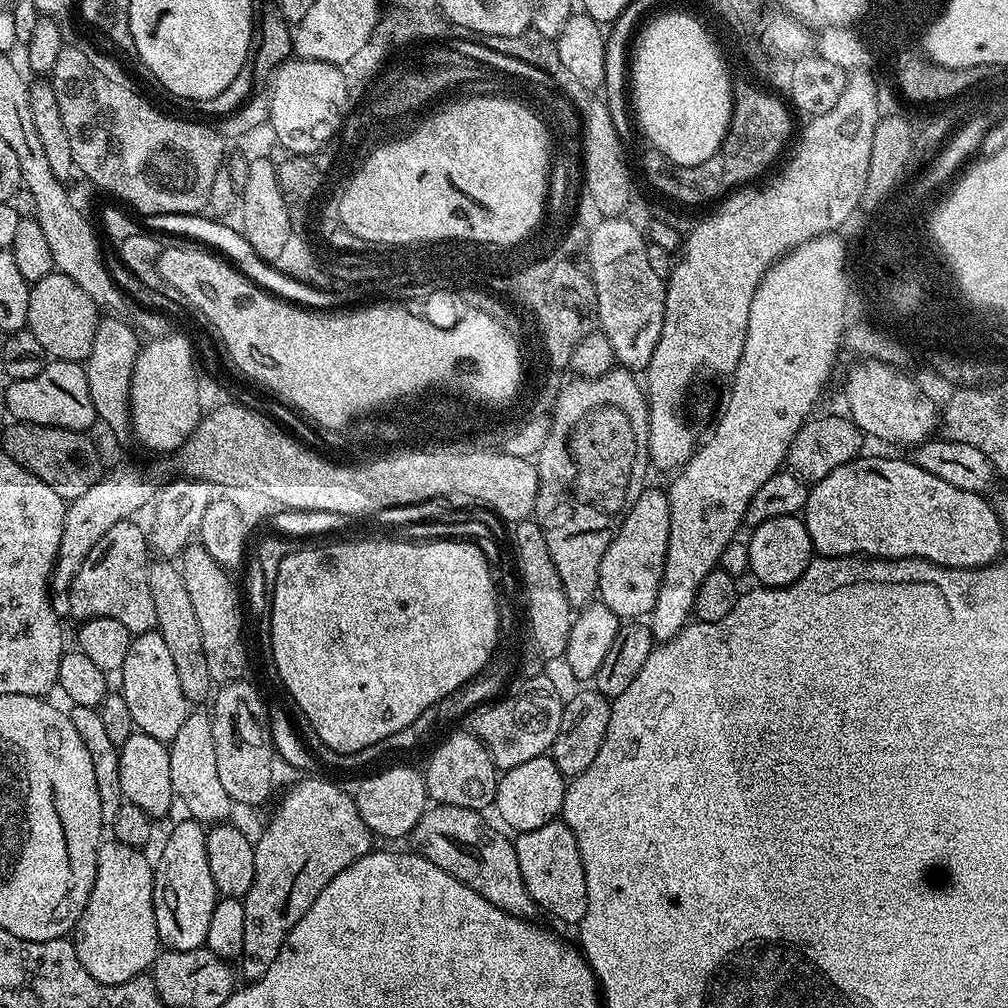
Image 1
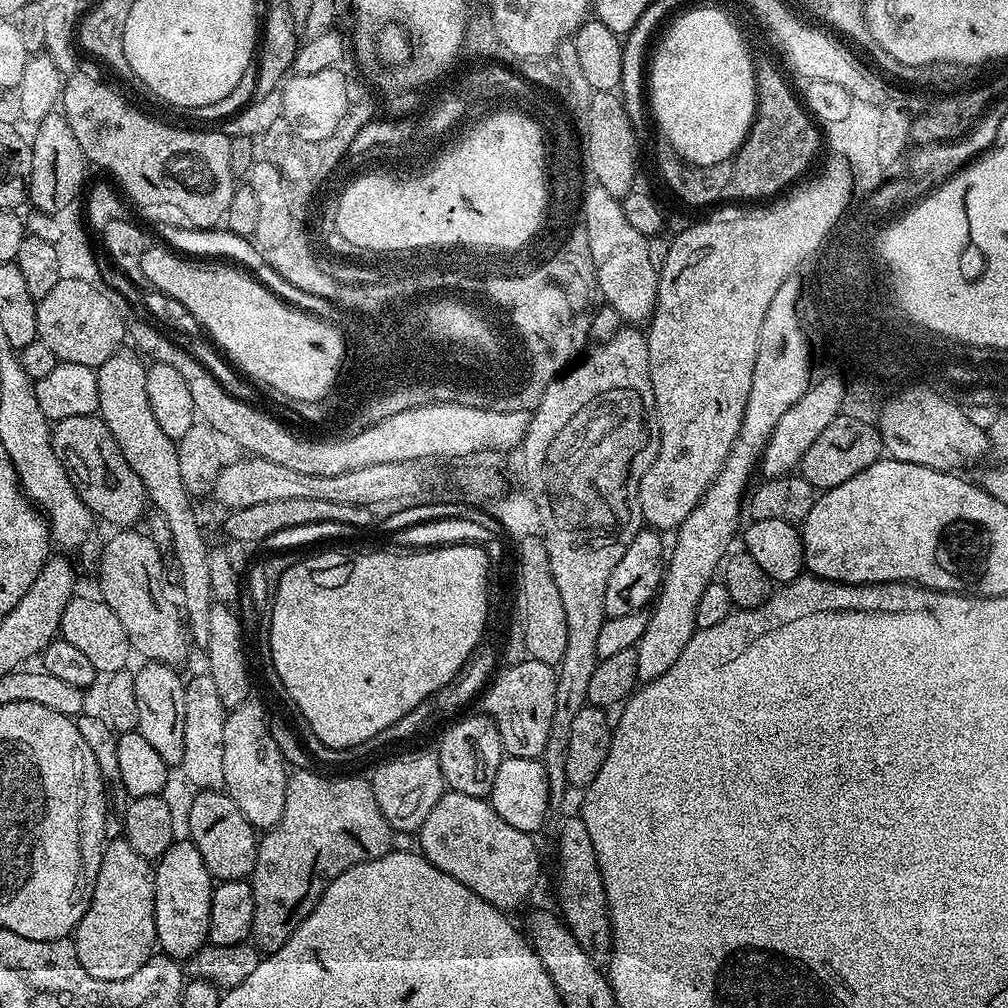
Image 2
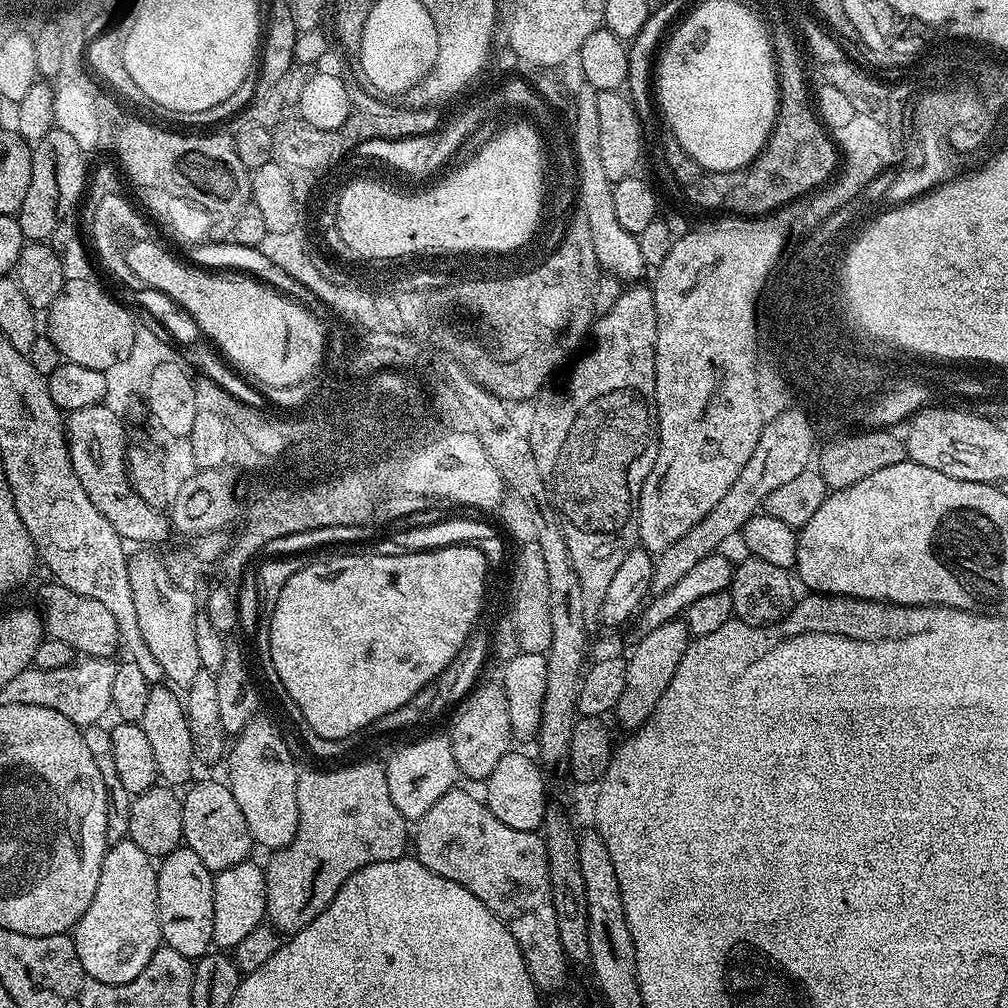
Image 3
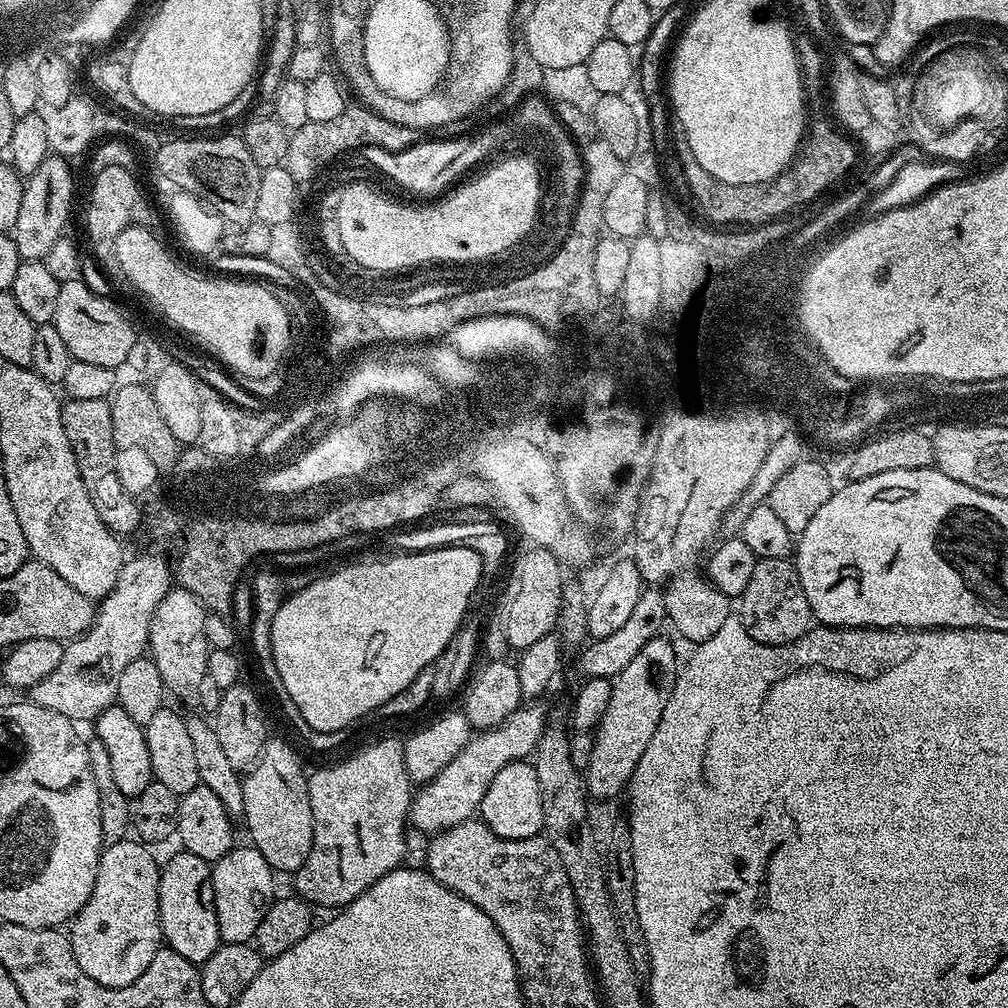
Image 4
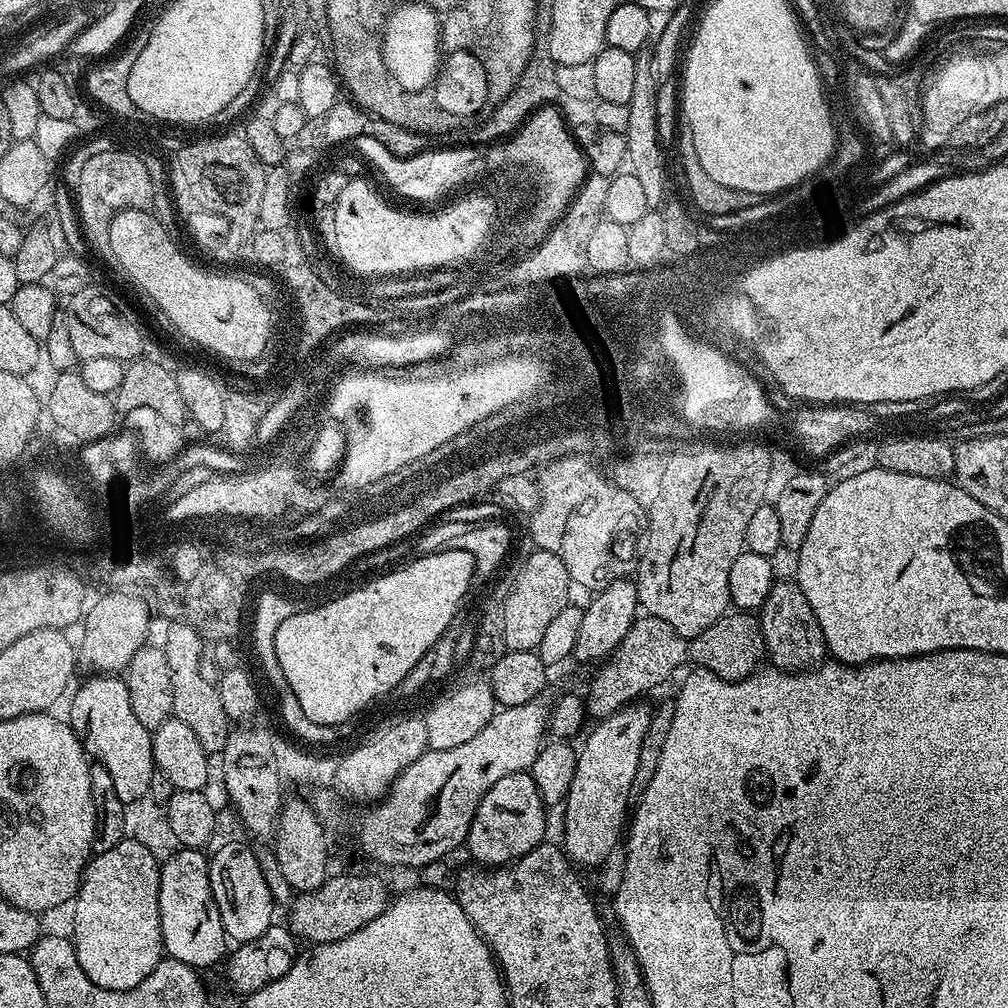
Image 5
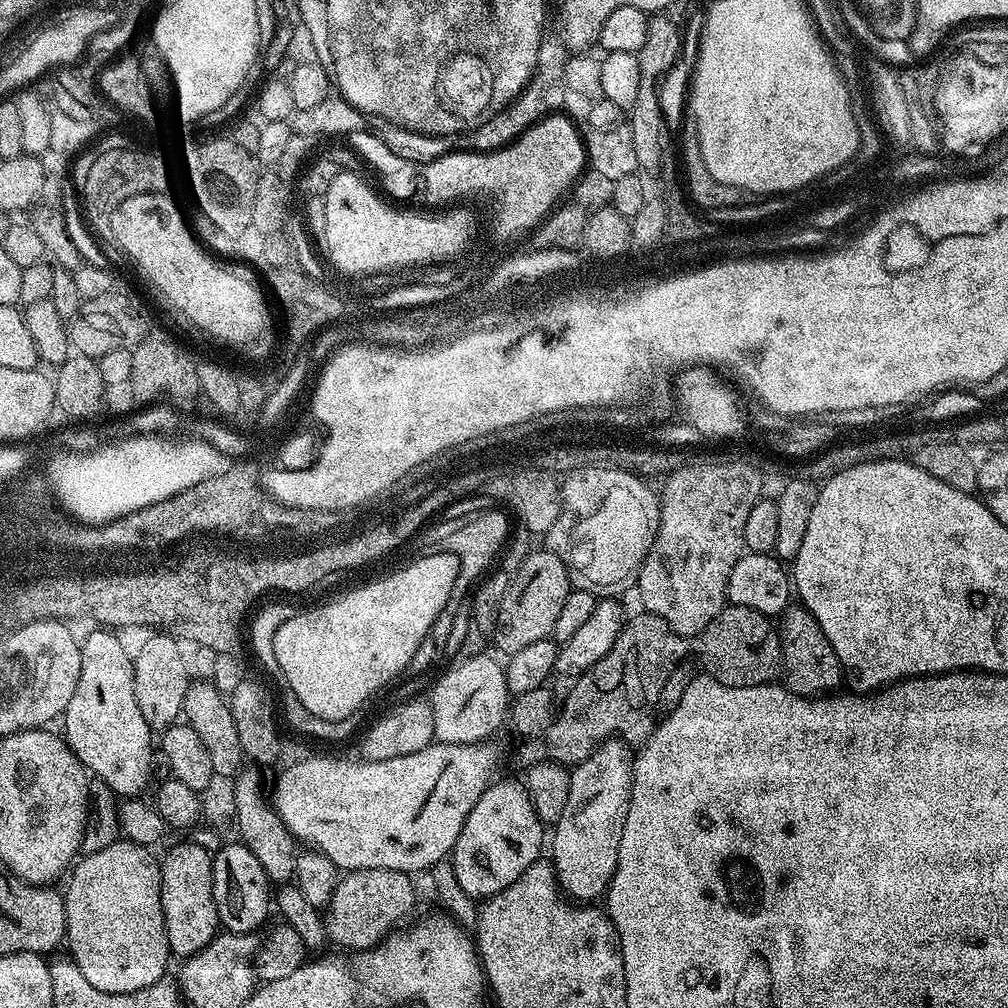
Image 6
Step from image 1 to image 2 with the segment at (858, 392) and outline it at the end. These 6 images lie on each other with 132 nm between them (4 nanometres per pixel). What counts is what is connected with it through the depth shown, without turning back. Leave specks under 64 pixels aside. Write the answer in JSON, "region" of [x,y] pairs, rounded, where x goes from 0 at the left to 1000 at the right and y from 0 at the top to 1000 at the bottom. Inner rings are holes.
{"region":[[[901,383],[890,393],[885,393],[873,409],[871,424],[877,448],[886,456],[903,458],[926,464],[932,468],[952,466],[955,460],[968,456],[976,447],[981,447],[980,430],[972,433],[965,421],[960,421],[950,405],[944,405],[944,397],[935,395],[928,384]]]}

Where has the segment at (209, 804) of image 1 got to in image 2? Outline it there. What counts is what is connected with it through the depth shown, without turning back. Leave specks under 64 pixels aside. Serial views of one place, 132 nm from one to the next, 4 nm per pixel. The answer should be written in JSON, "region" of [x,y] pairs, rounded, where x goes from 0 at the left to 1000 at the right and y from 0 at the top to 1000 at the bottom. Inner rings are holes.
{"region":[[[205,667],[186,674],[184,697],[184,731],[182,732],[182,756],[187,773],[197,785],[219,785],[223,776],[220,735],[225,710],[222,697],[216,692],[216,685]]]}

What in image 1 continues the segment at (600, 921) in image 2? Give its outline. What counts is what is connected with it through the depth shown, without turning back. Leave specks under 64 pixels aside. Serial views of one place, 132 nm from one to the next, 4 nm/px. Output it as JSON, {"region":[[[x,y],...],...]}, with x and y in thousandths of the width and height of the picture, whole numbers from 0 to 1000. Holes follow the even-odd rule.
{"region":[[[553,812],[534,823],[522,823],[510,833],[514,847],[514,863],[518,863],[518,875],[526,883],[526,891],[540,904],[560,917],[574,918],[581,907],[581,867],[577,863],[577,847],[573,847],[573,835],[569,827]]]}

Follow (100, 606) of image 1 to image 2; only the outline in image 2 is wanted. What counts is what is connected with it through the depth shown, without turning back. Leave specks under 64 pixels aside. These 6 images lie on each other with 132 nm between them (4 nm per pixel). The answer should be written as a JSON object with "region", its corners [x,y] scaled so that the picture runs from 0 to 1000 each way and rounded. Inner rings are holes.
{"region":[[[119,526],[107,536],[107,541],[103,544],[103,549],[99,552],[99,587],[98,594],[102,595],[113,609],[117,609],[117,617],[121,617],[125,629],[131,638],[132,648],[136,652],[147,657],[156,659],[170,659],[179,661],[179,658],[187,651],[188,632],[185,630],[185,619],[181,614],[181,607],[167,596],[167,591],[163,588],[163,583],[159,580],[159,574],[163,571],[163,560],[159,557],[161,548],[153,542],[149,533],[142,527]]]}

